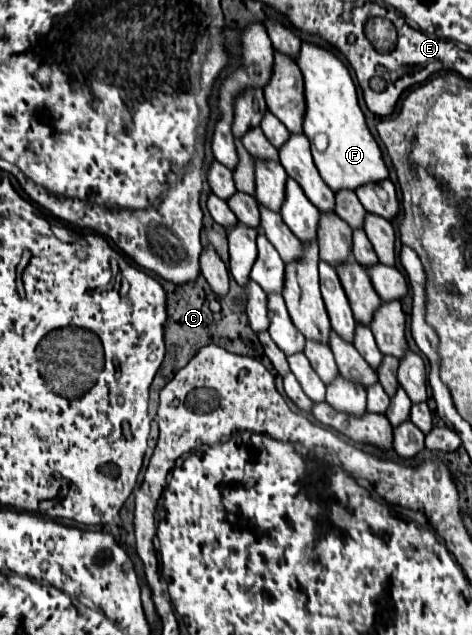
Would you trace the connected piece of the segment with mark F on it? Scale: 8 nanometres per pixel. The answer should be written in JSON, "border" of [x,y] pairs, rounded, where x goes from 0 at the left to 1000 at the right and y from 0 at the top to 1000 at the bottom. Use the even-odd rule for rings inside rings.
{"border":[[[642,66],[625,91],[642,129],[646,129],[646,183],[642,208],[659,224],[667,261],[693,293],[714,302],[722,296],[752,299],[773,287],[803,287],[824,277],[807,249],[803,227],[773,195],[773,183],[756,161],[752,132],[735,104],[693,76],[659,66]]]}

